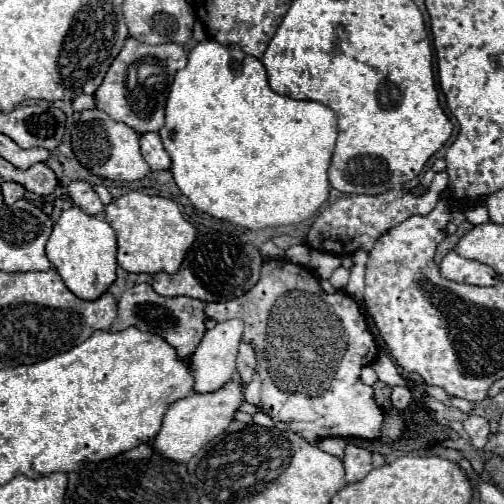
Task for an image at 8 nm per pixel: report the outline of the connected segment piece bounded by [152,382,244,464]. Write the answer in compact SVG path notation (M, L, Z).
M228 382L224 388L210 392L210 394L190 394L182 400L176 400L168 414L164 414L164 424L156 440L152 442L152 450L164 456L166 460L186 464L202 446L222 434L234 418L234 412L244 402L244 392L240 382Z

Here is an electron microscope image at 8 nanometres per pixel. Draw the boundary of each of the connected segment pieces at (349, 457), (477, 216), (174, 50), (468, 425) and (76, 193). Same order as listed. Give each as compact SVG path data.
M348 444L344 450L344 468L346 468L346 480L358 482L372 470L372 452L366 448L358 448L354 444Z
M478 204L478 206L472 206L468 210L464 210L464 216L470 224L484 224L484 222L490 222L488 218L488 210L484 208L484 204Z
M128 38L108 68L100 88L94 92L96 108L104 110L112 120L128 124L138 134L158 132L164 126L164 106L172 86L170 82L174 80L174 74L186 66L186 62L188 56L184 48L174 42L148 46Z
M470 414L466 420L464 420L464 430L468 432L472 444L476 448L484 448L486 442L488 442L488 436L490 436L490 424L486 418L482 416L476 416L476 414Z
M72 182L68 186L68 194L74 206L84 210L90 216L98 216L104 212L104 204L100 202L98 194L92 190L92 184L88 182Z

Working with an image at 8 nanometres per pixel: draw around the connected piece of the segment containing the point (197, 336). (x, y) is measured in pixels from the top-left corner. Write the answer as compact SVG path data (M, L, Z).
M136 284L134 288L128 288L122 294L118 302L118 314L110 326L110 332L120 332L134 326L144 332L160 334L176 350L180 360L188 360L206 332L204 306L206 304L202 300L194 300L188 296L164 298L164 296L158 296L150 284Z

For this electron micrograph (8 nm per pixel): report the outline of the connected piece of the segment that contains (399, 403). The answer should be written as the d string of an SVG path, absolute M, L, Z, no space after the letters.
M402 386L392 388L392 404L394 404L396 410L408 408L410 402L412 402L412 392L410 392L410 388L402 388Z

